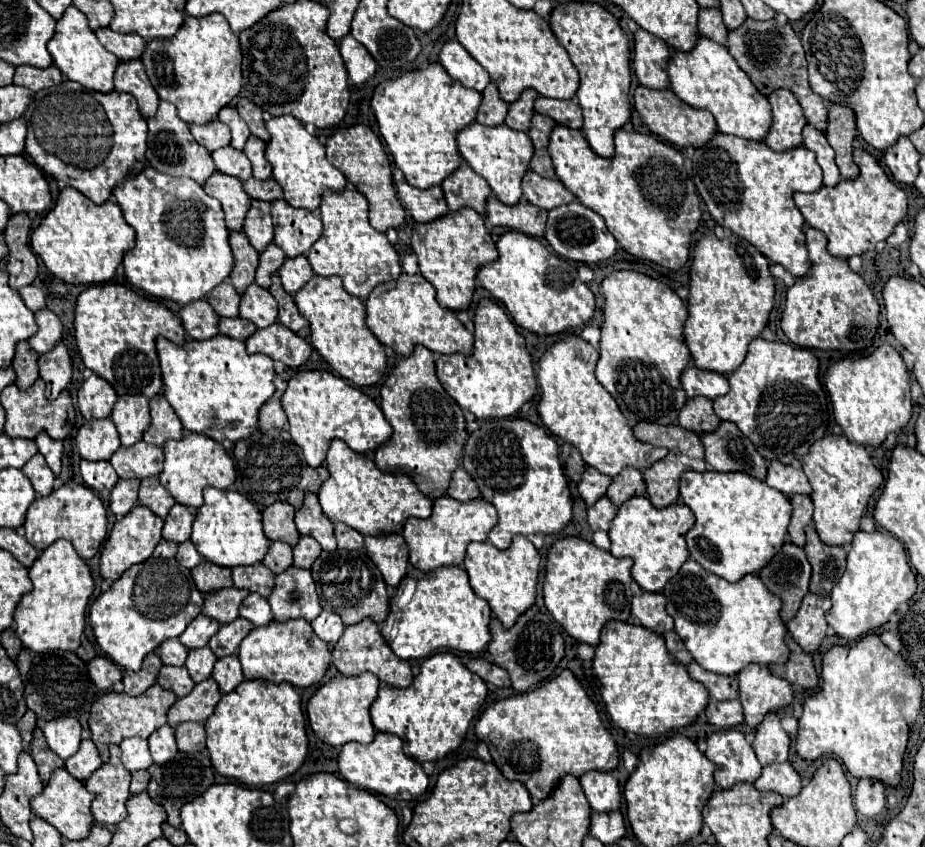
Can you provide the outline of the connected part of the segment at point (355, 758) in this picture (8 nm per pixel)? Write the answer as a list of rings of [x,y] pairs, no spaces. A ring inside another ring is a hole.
[[[377,734],[371,744],[345,744],[339,754],[339,772],[353,786],[395,800],[417,800],[429,788],[429,776],[423,772],[423,766],[417,760],[405,756],[403,740],[393,734]]]

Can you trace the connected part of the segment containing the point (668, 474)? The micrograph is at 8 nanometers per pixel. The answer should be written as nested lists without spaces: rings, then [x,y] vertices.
[[[639,422],[635,426],[635,436],[641,442],[653,444],[653,446],[663,446],[663,448],[669,450],[669,454],[663,460],[659,460],[653,466],[643,470],[643,476],[645,476],[645,482],[647,482],[647,496],[649,496],[651,504],[655,508],[667,508],[667,506],[677,504],[681,474],[687,472],[687,470],[695,470],[695,472],[707,470],[705,450],[703,450],[699,436],[685,430],[685,428],[679,428],[679,426],[661,426],[661,424],[645,424],[645,422]]]

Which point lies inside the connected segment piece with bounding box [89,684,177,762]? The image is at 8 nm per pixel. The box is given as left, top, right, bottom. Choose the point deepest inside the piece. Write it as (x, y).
(114, 717)

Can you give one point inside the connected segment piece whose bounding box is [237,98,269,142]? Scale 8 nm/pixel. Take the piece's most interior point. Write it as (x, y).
(247, 110)

